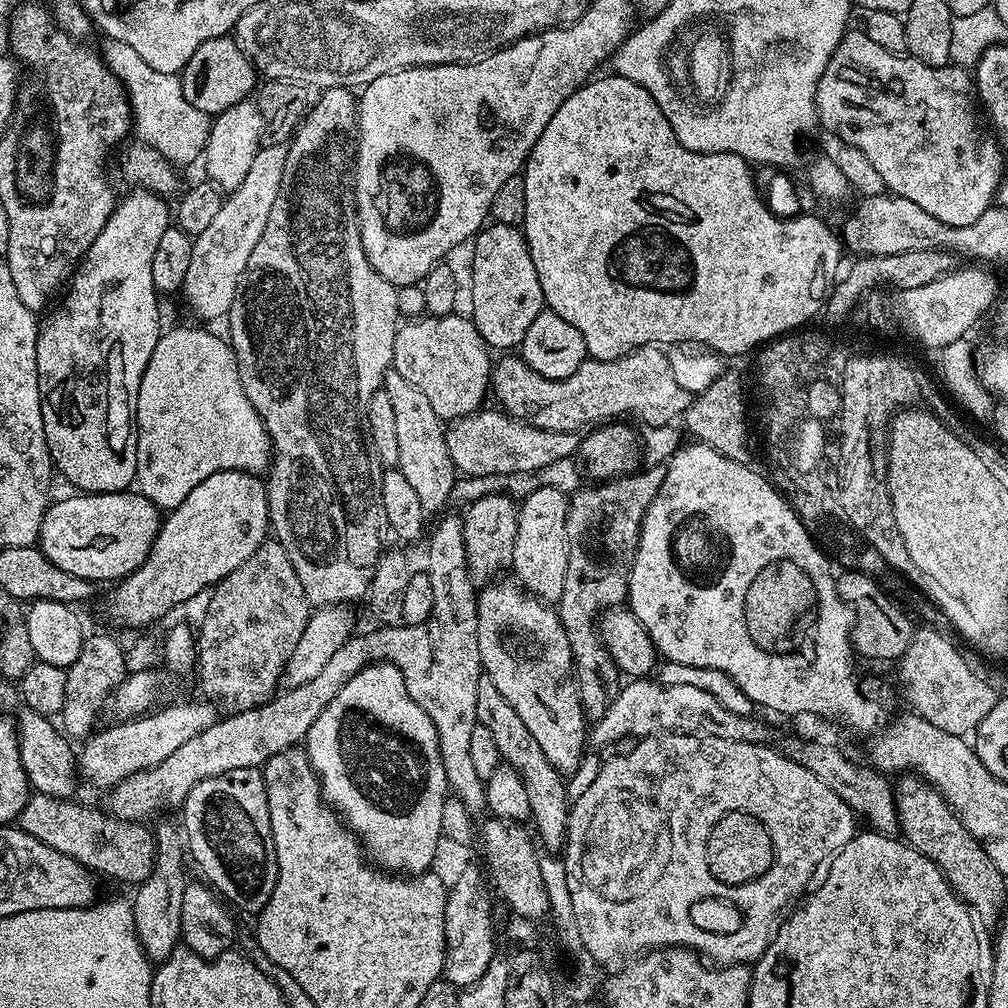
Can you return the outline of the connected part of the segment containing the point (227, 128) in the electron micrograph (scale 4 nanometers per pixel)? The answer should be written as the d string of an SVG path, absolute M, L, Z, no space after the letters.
M249 98L230 106L230 110L219 113L212 120L212 129L204 147L202 165L208 171L207 179L220 189L221 193L233 192L242 186L242 178L246 178L254 154L258 154L262 147L260 139L264 136L265 113L255 99Z

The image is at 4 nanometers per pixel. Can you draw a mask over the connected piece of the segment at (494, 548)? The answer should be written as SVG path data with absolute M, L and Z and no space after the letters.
M502 493L486 494L467 505L463 513L466 562L477 586L495 581L503 573L500 571L511 565L514 558L514 538L518 538L519 514L517 501Z

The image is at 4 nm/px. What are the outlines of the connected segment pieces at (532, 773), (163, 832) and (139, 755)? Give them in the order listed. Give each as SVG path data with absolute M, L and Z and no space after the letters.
M483 674L478 678L476 722L486 726L486 730L490 730L494 743L498 745L501 761L509 764L518 774L518 778L522 778L522 786L526 786L526 799L530 801L532 811L530 820L531 823L536 823L534 832L539 843L541 845L544 843L543 847L547 851L553 854L559 853L566 843L570 811L570 795L568 796L567 790L564 789L565 777L560 776L558 770L554 770L554 766L550 766L546 754L542 754L542 746L538 746L534 734L530 734L526 722L518 718L514 706L510 706L510 702L502 698L498 686L494 686L494 682L490 682L490 678Z
M162 824L155 827L154 835L156 839L156 850L153 855L153 865L151 876L141 883L135 892L135 898L132 898L132 913L134 914L134 924L136 936L139 938L140 945L144 948L149 961L156 964L164 963L172 956L173 950L179 945L182 918L182 903L185 893L185 886L188 883L188 877L184 872L184 860L186 864L186 850L181 840L179 831L170 825Z
M203 698L184 700L181 704L168 704L165 708L159 708L131 720L115 722L102 732L95 731L85 739L84 749L81 747L78 752L79 775L83 779L85 776L96 788L111 790L130 774L158 766L158 762L170 758L178 746L190 742L194 734L202 734L202 730L206 730L218 719L216 705Z

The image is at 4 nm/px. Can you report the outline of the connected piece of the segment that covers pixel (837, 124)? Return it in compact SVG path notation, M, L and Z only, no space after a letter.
M862 30L845 32L842 42L834 50L834 54L818 82L816 91L816 115L822 128L824 124L825 130L833 132L831 135L835 139L850 146L858 146L858 150L862 150L862 154L866 154L866 158L870 158L870 162L874 162L878 174L882 174L885 189L891 195L906 198L910 202L914 202L914 206L922 206L922 210L926 210L926 214L934 214L934 218L946 222L946 226L970 226L970 222L978 222L978 218L982 218L982 214L986 214L986 210L993 207L1000 191L1000 178L1006 172L1004 156L1000 153L999 142L1001 143L1001 141L995 135L993 135L994 137L987 136L980 129L980 116L976 113L976 104L978 108L978 97L974 91L974 76L967 67L931 68L926 66L926 62L916 60L910 54L882 50L882 46L877 46Z

